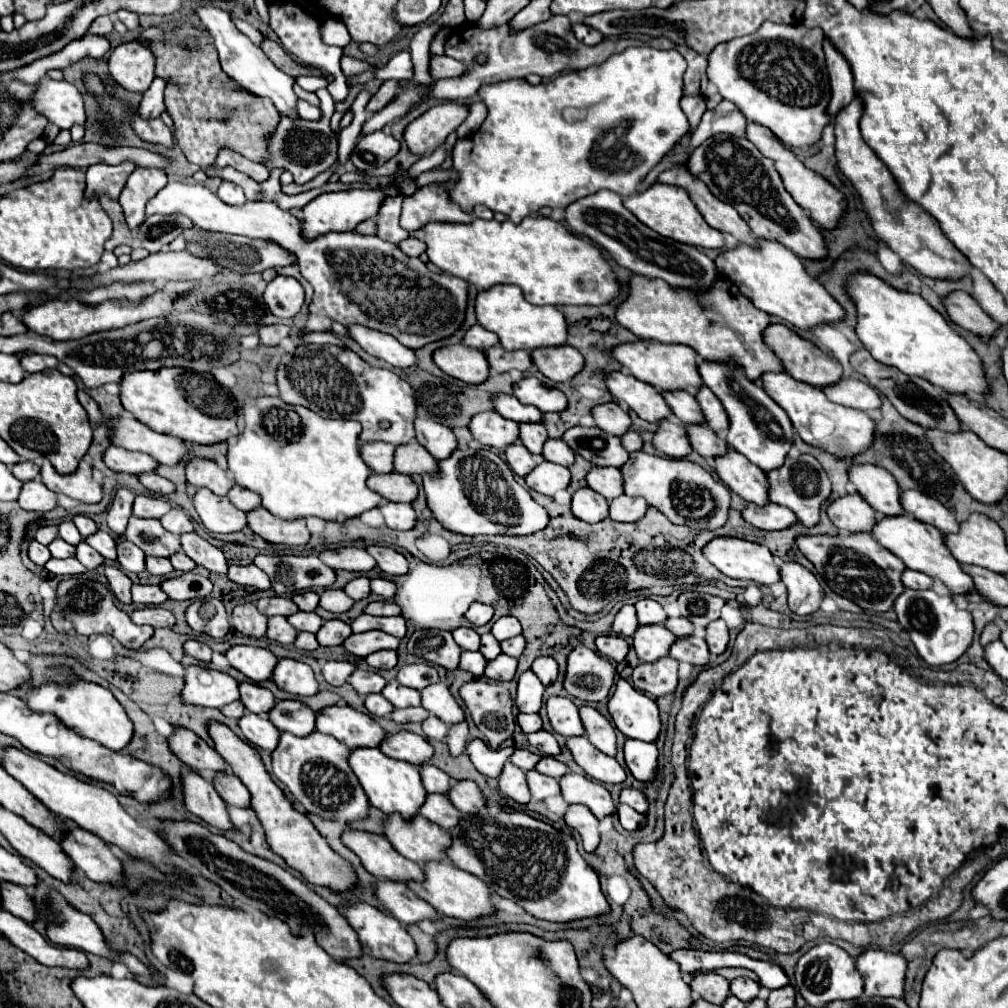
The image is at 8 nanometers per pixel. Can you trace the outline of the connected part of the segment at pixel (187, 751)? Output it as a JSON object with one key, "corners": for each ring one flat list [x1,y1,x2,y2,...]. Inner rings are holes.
{"corners":[[175,729,173,737,169,737,171,751,193,769,211,769,215,773,225,771,223,759,195,733,185,729]]}

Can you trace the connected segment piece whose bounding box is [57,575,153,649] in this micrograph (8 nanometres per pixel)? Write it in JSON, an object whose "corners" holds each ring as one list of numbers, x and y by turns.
{"corners":[[87,575,69,577,61,581,57,587,57,603,63,609,63,615,75,625,75,631,81,635,105,633,115,637,123,647,129,647,129,649,139,649,153,635,153,629,149,625,131,623,129,615,119,607,115,607,115,597,111,597,111,591,103,583]]}

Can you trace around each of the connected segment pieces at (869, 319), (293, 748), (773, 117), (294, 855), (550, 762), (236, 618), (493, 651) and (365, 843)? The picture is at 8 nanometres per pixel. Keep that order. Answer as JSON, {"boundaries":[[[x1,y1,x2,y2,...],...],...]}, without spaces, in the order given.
{"boundaries":[[[869,273,853,275,847,291,855,299,859,313,857,335,873,359,897,367,905,375,927,379,949,395,977,393,985,401,989,381,979,355,923,297,897,291]],[[319,731,311,733,309,737,295,737,291,733,281,733,279,747,271,753,273,773,289,787,295,799,311,815,319,815,321,819,341,823,367,819,369,799,347,763,349,753,351,749,347,745]],[[767,21,751,35,717,45,709,55,707,75,721,97,733,101,747,121,769,127,787,147,809,147,821,139,823,129,831,123,831,115,827,113,831,85,821,43,823,31,819,27,807,29,803,25]],[[207,723,207,731,215,743,213,749,231,765,233,773,249,789,251,807,257,813,257,817,265,829,269,847,277,855,281,855,291,869,297,869,305,877,307,883,321,885,321,887,327,887,331,891,339,891,339,893,345,893,351,887,355,887,355,869,351,867,351,863,347,863,347,859,337,855,327,845,327,841,319,835,319,831,315,831,315,827,313,827,311,819,307,819,307,815,301,815,299,811,293,809,293,805,285,799,283,791,273,783,271,775,265,771,257,749,253,745,249,745,247,741,243,741,241,737,237,737,223,723]],[[541,757,541,761,537,763,535,769,537,769,539,773,549,775,549,777,555,777,555,779,559,779,559,777,563,777,563,775,569,773,567,765,563,765,561,761,557,761,557,759,553,759,553,757]],[[243,603,233,609,231,625,247,637,263,637,267,631,267,617,261,615,253,603]],[[487,633,487,635,481,635,481,649,479,651,485,655,487,661,491,661,501,653,501,645,491,633]],[[349,829,343,833,343,843,359,855,363,867,377,879,389,879,399,883,423,881,421,865,411,863,403,855,399,855,383,835]]]}

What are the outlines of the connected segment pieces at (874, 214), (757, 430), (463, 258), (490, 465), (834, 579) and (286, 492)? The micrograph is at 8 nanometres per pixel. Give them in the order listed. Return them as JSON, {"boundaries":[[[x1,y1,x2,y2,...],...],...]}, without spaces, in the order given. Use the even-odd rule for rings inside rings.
{"boundaries":[[[855,97,847,107,843,107,835,115,835,153,837,153,837,163,839,169,849,177,857,193,861,195,861,201,865,205,865,211,873,223,873,229,881,241,885,241,899,257,903,263,915,267,927,277,937,277,937,279,957,279,963,277,965,273,971,271,969,261,965,255,961,255,955,245,939,231,937,221,925,213,919,205,915,203,905,203,899,197,899,189,895,185,895,179,887,165,871,151,871,147,865,143,865,139,859,133,859,119,863,115,863,103,859,97]],[[705,361,699,365,699,373,703,383,721,399,729,415,731,427,727,433,727,443,763,471,769,473,773,469,779,469,793,445,793,425,787,413,763,391,759,383,749,381,743,369,735,367,733,363,725,365]],[[527,217,519,225,513,221,499,223,495,219,475,219,473,223,429,223,415,231,413,237,427,243,427,255,441,271,461,277,483,289,499,283,519,285,525,299,533,305,603,305,621,293,621,283,603,257,603,251,553,219]],[[457,449,449,459,439,461,437,473,423,475,423,489,435,519,459,535,531,535,549,523,549,513,517,483,505,459,489,449,475,453]],[[853,533,853,535,817,535,797,537,799,551,815,565,817,573,825,579,825,583,841,597,857,603,865,611,885,613,893,607,895,599,903,593,901,573,905,571,903,561,895,559,891,551,879,547,879,543,871,535]],[[259,397,255,405,247,405,243,409,243,417,245,427,235,439,235,443,229,445,229,471,241,487,259,493,263,497,263,507,275,517,287,521,305,517,319,517,325,521,337,521,339,517,353,519,373,507,379,507,379,503,383,501,379,493,371,491,365,485,367,477,371,475,371,469,359,453,359,423,323,419,313,411,307,411,307,407,283,403,283,399,279,397]]]}

